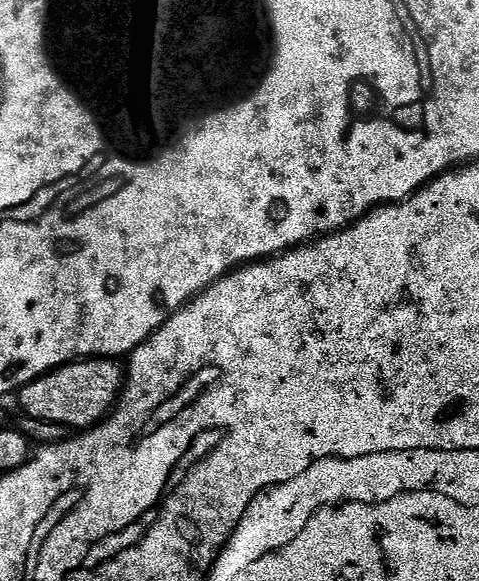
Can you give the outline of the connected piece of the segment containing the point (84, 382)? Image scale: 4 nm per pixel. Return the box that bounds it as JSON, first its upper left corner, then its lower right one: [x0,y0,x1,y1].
[16,358,123,430]

